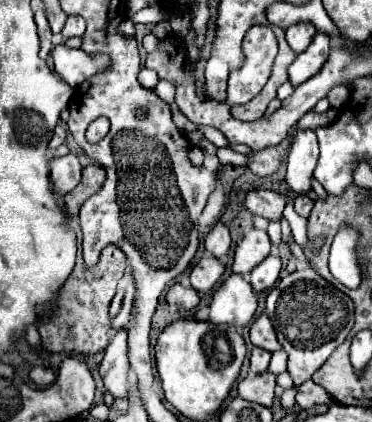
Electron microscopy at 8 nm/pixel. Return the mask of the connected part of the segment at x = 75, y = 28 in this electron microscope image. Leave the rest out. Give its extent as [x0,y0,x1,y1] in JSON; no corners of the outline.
[62,16,86,40]

